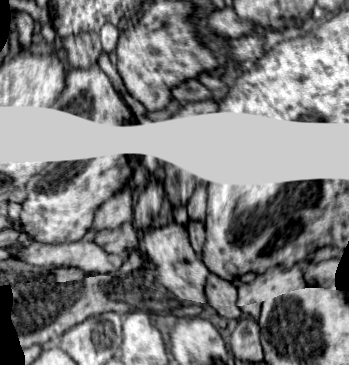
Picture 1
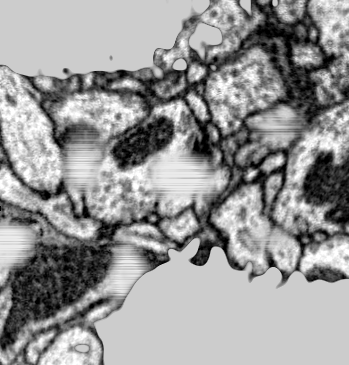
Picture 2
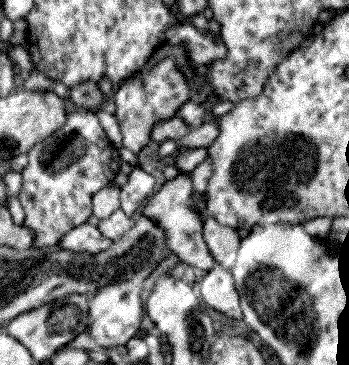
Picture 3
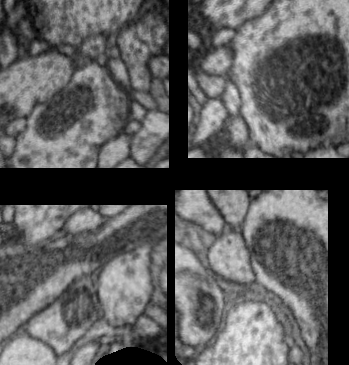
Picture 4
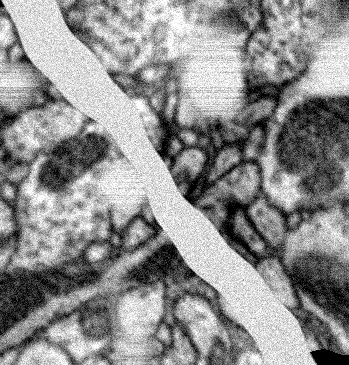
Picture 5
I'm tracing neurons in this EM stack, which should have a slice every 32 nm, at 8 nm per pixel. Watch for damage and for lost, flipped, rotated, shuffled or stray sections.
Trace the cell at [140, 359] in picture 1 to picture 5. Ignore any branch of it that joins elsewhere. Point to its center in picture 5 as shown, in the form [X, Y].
[140, 313]

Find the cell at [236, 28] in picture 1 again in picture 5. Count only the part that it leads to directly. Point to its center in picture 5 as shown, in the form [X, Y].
[134, 15]

